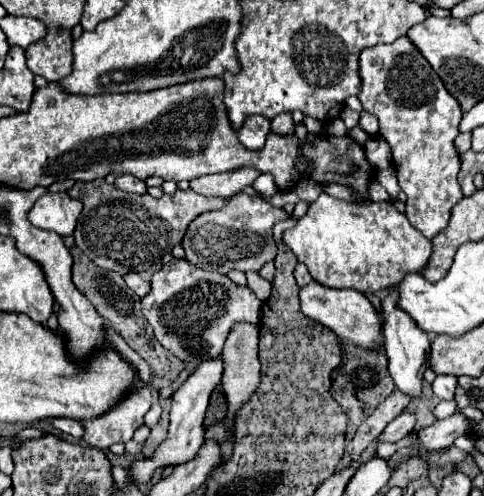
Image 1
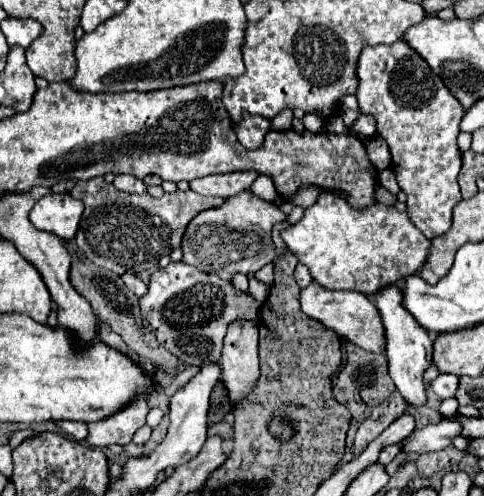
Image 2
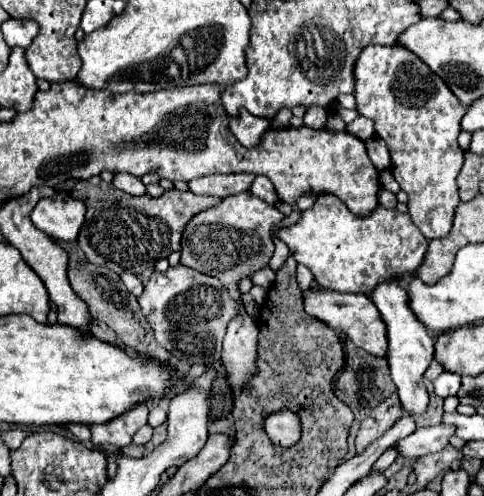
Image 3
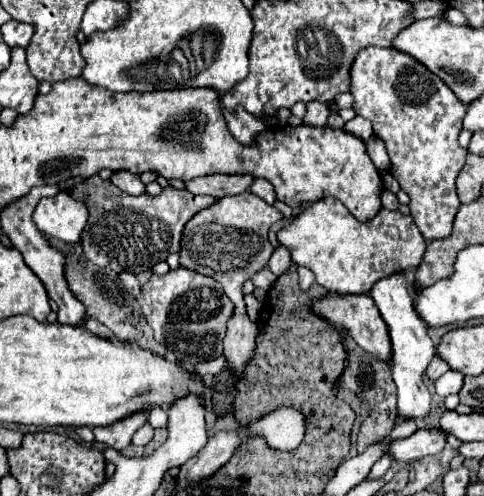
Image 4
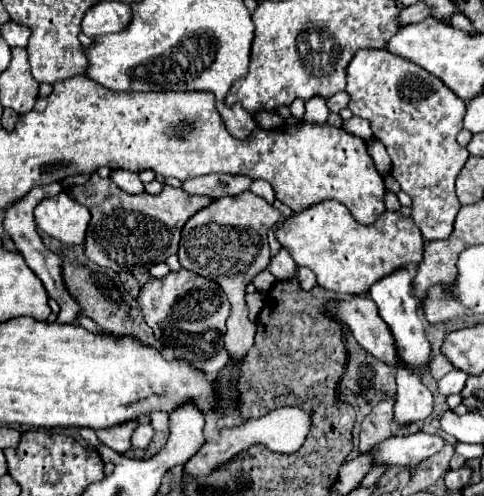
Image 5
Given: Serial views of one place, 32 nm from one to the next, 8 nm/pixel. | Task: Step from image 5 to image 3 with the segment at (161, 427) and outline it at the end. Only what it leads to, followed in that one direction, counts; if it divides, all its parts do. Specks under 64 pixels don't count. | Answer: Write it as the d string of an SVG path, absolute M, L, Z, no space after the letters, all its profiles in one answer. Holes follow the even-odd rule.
M154 407L150 409L147 422L151 427L155 428L163 424L166 419L167 413L159 407Z

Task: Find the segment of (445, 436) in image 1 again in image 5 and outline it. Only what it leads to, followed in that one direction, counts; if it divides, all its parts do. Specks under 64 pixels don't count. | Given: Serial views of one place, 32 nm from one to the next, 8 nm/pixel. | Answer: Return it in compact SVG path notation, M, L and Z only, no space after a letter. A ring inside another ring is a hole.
M416 432L404 438L392 436L380 442L374 450L374 464L388 464L388 466L406 466L414 468L420 460L440 452L444 446L444 438L440 434Z

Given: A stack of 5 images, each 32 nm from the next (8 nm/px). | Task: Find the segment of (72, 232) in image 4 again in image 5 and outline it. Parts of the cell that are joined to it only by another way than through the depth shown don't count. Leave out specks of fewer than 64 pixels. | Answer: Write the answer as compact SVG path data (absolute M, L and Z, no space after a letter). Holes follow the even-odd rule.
M66 192L44 198L34 208L34 220L42 232L64 244L82 244L90 222L90 212Z

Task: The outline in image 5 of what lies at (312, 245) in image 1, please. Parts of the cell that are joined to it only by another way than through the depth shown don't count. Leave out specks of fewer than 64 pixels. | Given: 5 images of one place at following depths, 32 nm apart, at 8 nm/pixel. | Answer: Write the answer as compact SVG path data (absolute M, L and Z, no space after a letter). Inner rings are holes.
M336 200L312 204L312 208L292 214L292 218L282 222L276 238L298 266L306 266L316 274L322 288L352 296L368 292L374 282L394 270L418 264L424 252L424 238L410 216L386 210L376 222L366 226L356 222L350 210Z

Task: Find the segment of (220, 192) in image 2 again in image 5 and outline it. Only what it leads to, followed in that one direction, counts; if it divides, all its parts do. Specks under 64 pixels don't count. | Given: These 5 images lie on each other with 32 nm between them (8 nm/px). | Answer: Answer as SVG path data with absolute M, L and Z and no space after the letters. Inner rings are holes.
M208 174L200 178L190 178L182 184L182 188L190 194L204 194L210 198L222 198L222 196L236 196L240 192L246 192L252 184L252 178L248 176L232 176L232 174Z

